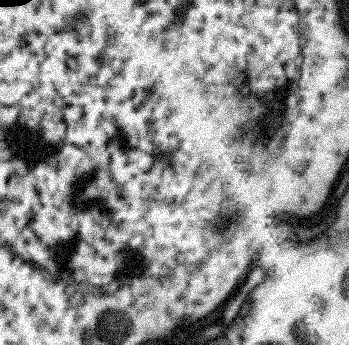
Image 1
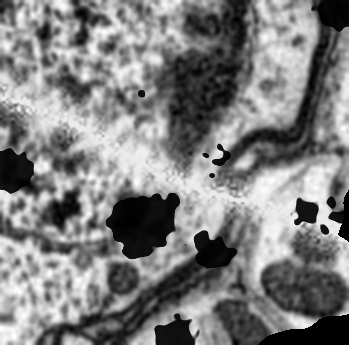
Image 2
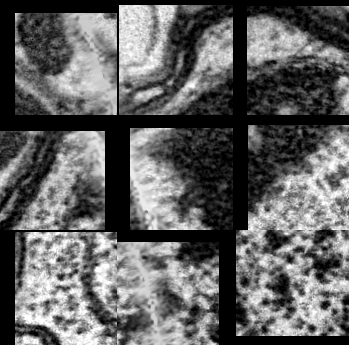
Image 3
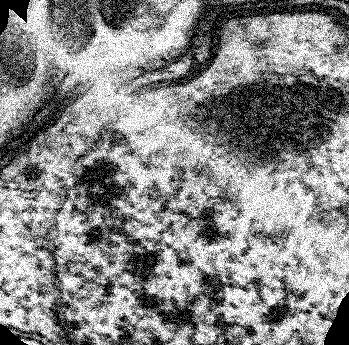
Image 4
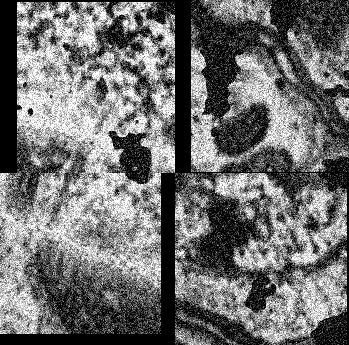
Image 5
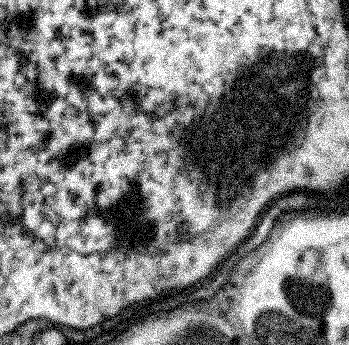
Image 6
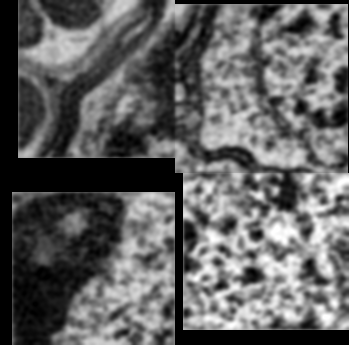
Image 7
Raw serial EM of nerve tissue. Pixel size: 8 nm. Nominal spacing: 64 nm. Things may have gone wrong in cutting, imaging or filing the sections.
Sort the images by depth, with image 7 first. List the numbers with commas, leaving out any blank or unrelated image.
7, 3, 5, 6, 4, 2, 1

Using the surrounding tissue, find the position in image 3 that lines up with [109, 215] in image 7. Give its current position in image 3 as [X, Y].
[323, 107]

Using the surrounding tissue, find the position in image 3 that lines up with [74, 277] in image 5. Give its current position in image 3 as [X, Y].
[274, 103]

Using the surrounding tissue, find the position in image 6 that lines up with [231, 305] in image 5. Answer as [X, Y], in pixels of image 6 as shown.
[120, 285]

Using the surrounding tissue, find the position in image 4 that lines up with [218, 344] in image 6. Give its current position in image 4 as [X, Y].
[23, 60]

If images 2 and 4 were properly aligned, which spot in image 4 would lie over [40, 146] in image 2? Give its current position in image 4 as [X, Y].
[145, 278]

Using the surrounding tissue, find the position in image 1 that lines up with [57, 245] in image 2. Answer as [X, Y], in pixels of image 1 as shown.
[54, 279]

